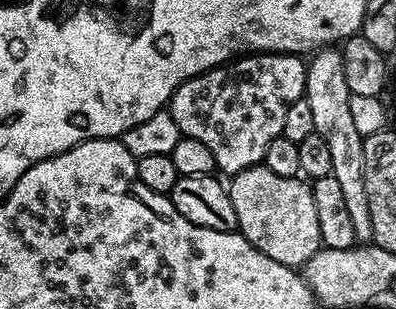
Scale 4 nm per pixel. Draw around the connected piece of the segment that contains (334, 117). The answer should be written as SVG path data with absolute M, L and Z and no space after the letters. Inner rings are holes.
M330 46L312 53L305 70L303 99L311 110L315 132L319 134L319 138L323 138L323 142L327 142L331 154L332 175L335 182L339 182L347 210L351 213L351 223L355 226L357 239L361 242L369 242L373 240L373 227L371 226L371 210L367 202L367 182L363 162L365 137L359 134L359 129L355 126L351 115L352 97L353 93L347 86L347 74L343 70L341 48Z

